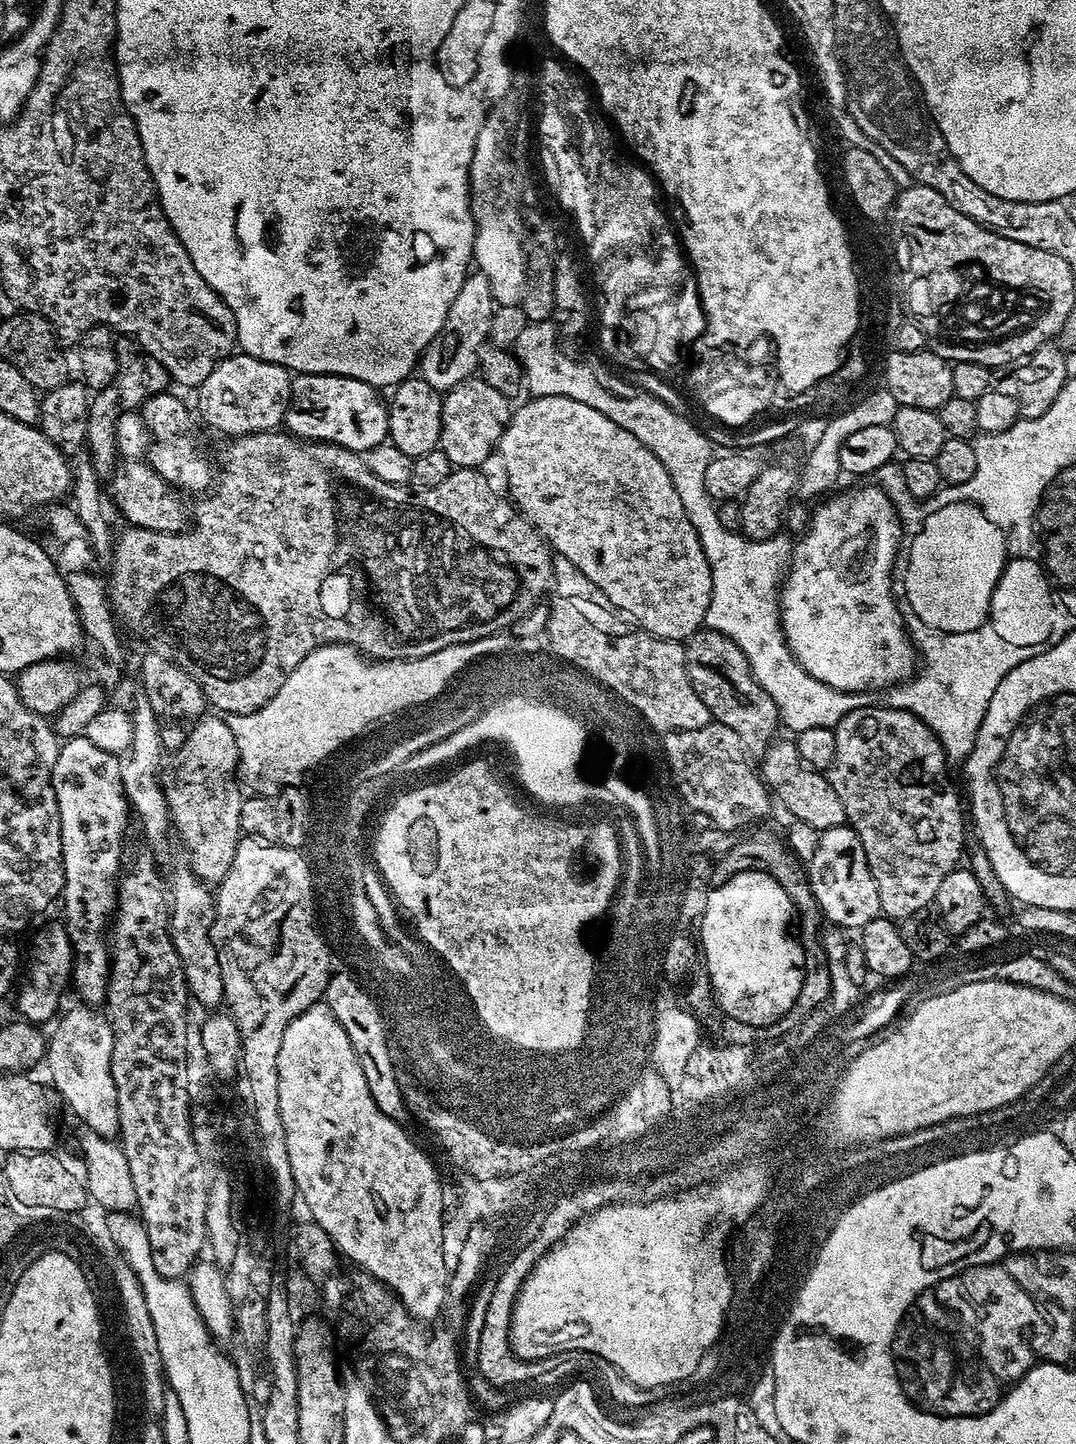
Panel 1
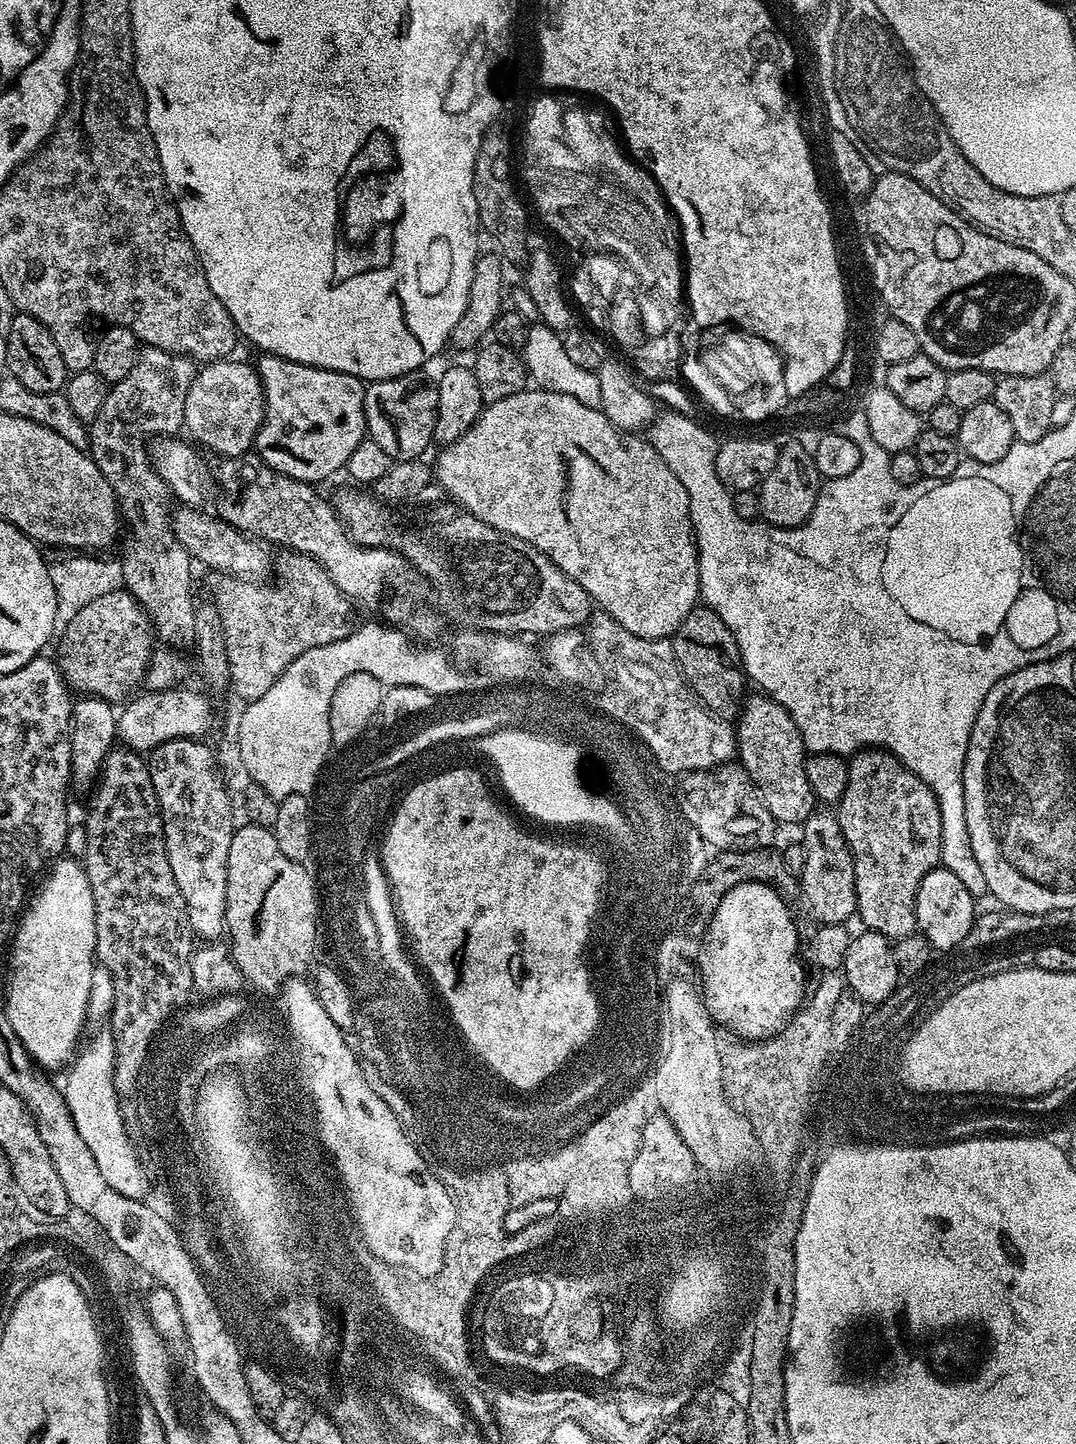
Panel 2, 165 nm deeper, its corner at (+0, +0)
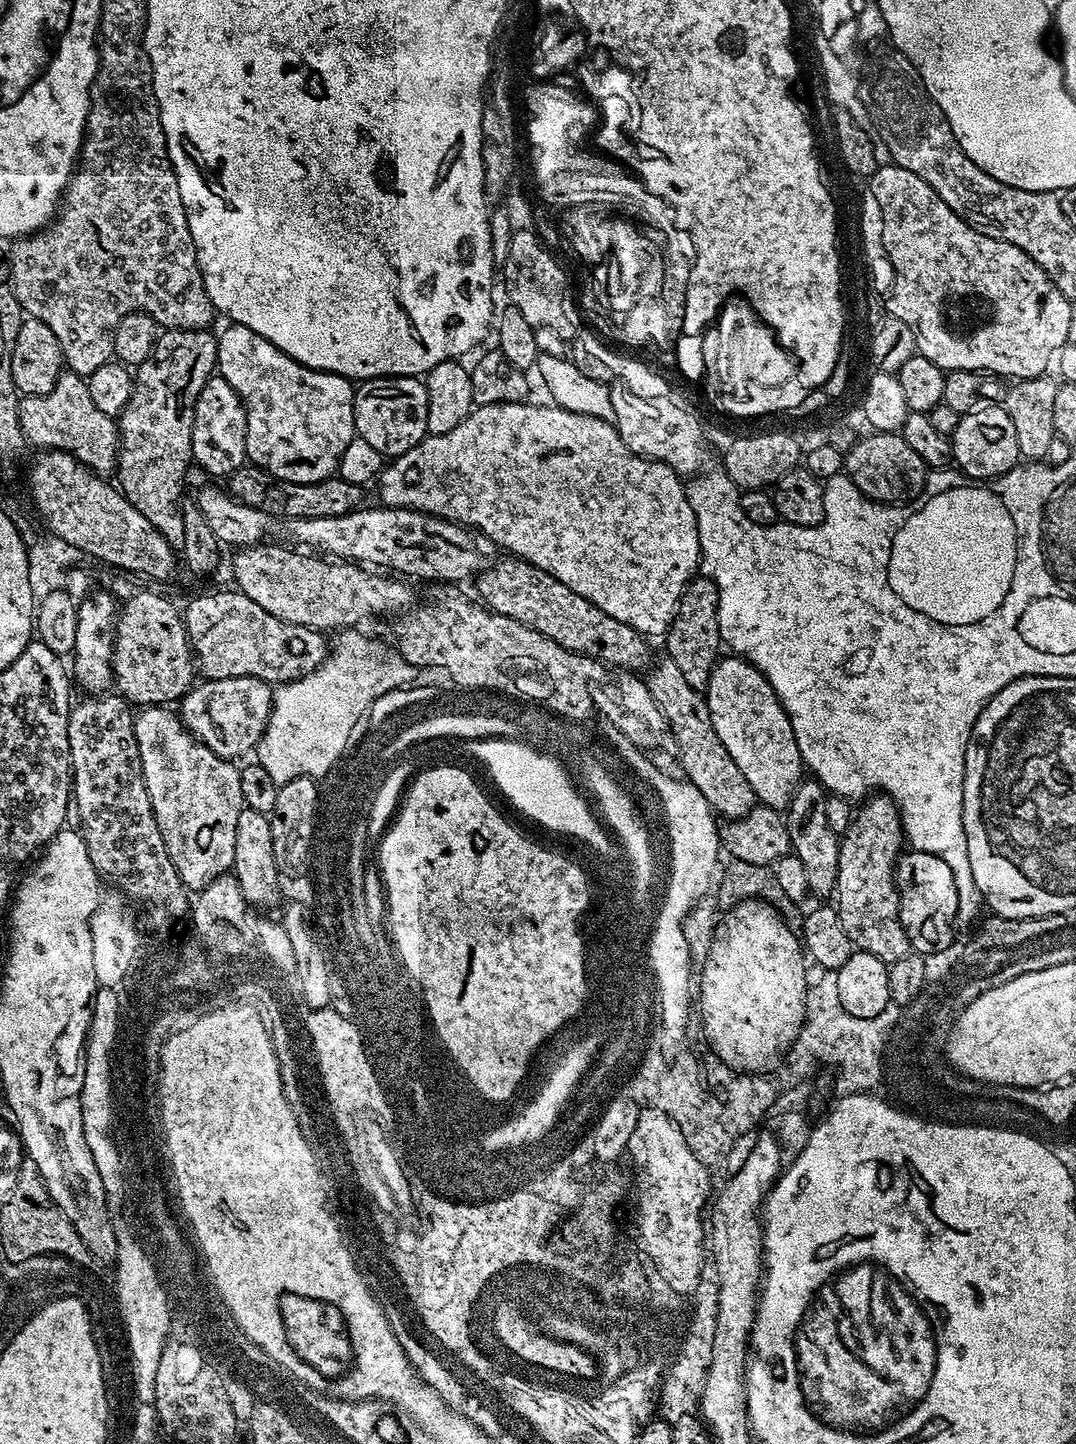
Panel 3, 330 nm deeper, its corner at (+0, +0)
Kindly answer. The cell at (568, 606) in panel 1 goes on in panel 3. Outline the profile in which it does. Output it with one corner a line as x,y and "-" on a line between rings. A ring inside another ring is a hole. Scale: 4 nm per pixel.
667,658
661,660
652,673
647,673
646,681
654,702
672,728
674,748
680,751
680,764
684,767
683,775
694,786
698,786
698,790
702,790
713,812
728,820
737,820
757,803
754,790
750,790
750,782
746,782
742,770
734,766
734,758
726,754
726,746
722,746
718,734
714,734
707,699
702,698
701,693
690,686
690,682
686,682
682,670
678,670
674,661

